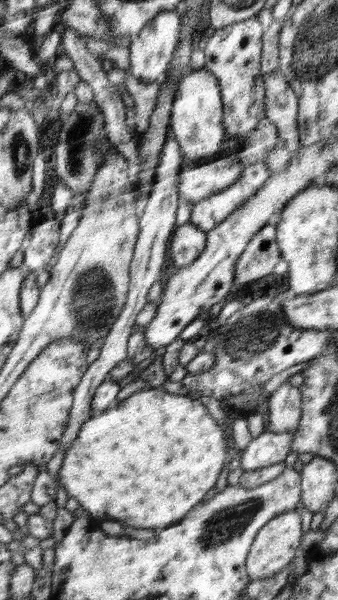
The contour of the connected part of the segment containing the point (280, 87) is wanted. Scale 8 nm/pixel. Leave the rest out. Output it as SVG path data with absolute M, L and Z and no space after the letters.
M278 71L270 73L265 79L267 120L278 128L279 137L292 153L302 146L297 132L298 96Z

